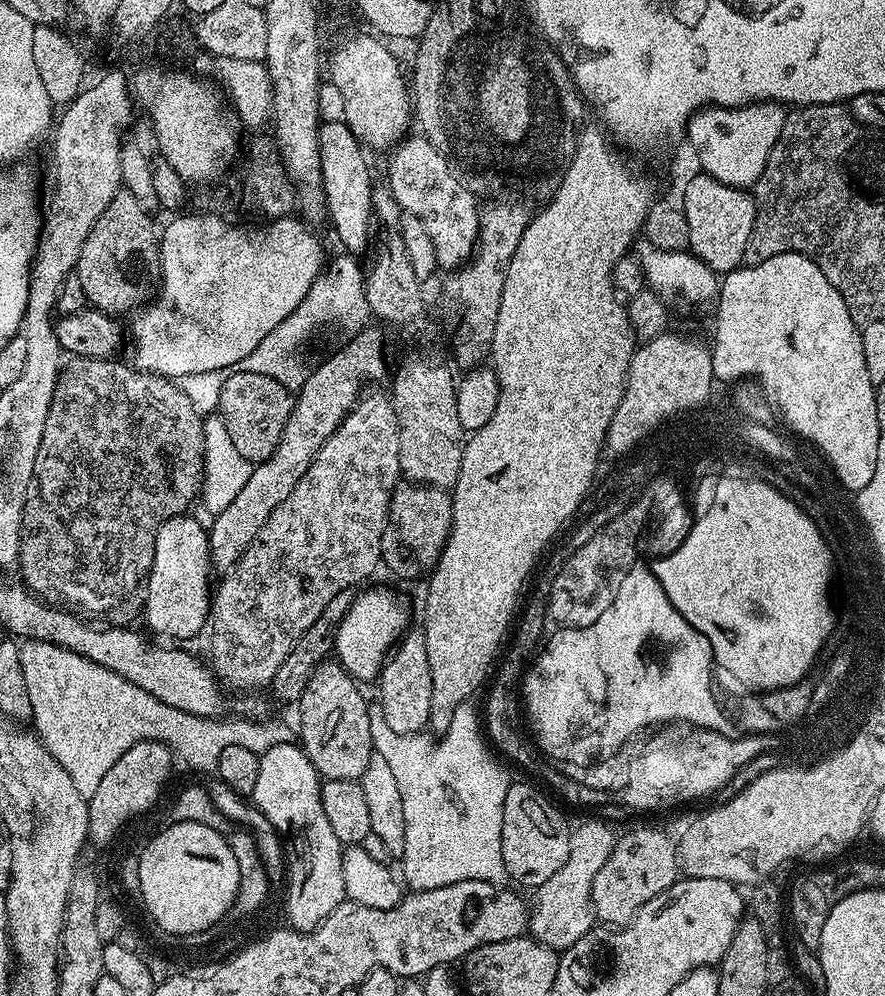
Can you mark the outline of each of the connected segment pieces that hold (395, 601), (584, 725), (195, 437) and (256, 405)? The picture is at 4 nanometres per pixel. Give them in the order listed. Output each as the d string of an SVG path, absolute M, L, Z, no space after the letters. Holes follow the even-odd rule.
M367 588L353 599L340 623L342 634L336 634L334 641L335 659L342 667L350 666L354 674L360 674L360 682L370 682L370 674L379 677L386 657L409 627L408 604L398 593L388 588Z
M648 566L642 572L632 572L631 576L628 576L623 583L623 588L620 588L620 596L616 601L616 605L613 605L612 612L604 612L603 616L600 616L599 624L593 624L592 628L587 628L585 631L564 632L563 635L556 636L556 639L552 640L551 646L539 649L538 655L531 661L530 667L522 677L522 708L526 713L526 720L530 725L531 735L534 737L540 752L545 757L551 758L564 766L568 765L572 760L585 761L591 758L595 765L599 765L603 761L603 756L614 755L635 732L642 731L644 727L647 729L649 726L653 726L658 719L664 719L665 717L675 716L677 720L687 718L695 720L699 724L707 724L710 729L726 729L728 725L725 724L724 717L720 716L715 705L712 705L712 697L715 693L710 642L702 633L694 630L690 626L690 622L686 622L686 618L682 618L680 611L670 602L666 590L662 590L655 571ZM651 640L657 640L658 643L672 648L668 652L668 661L665 662L664 669L661 672L651 672L648 669L647 662L644 661L644 647Z
M76 358L72 365L65 367L59 374L59 383L53 394L49 416L42 432L41 445L38 447L37 460L34 462L32 483L25 500L22 514L19 579L29 592L53 606L75 606L85 608L96 616L105 616L105 621L116 626L124 626L142 612L142 589L152 571L154 562L155 535L167 519L183 516L193 507L197 493L197 480L200 474L200 431L196 417L191 416L192 405L181 385L175 379L160 376L157 372L143 371L131 363L119 364L116 358Z
M233 374L223 383L218 414L230 434L230 442L234 442L238 454L242 454L249 464L258 465L274 454L274 446L278 446L278 438L282 438L286 418L290 418L293 399L293 393L286 385L265 374Z

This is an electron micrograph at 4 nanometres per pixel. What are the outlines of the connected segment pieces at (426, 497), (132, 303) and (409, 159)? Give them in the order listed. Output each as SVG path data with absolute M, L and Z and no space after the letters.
M397 483L390 498L386 530L382 534L380 559L383 567L404 580L427 577L436 567L451 529L452 497L445 489L432 488L428 484Z
M121 190L114 200L106 206L101 217L94 222L89 237L83 243L82 254L79 255L74 275L82 282L85 301L99 312L118 314L116 312L135 313L145 307L153 299L160 278L160 238L158 228L152 225L148 217L146 204L134 193Z
M423 134L412 135L405 135L404 139L391 149L386 187L398 202L401 213L414 214L414 218L418 218L422 226L426 226L426 234L430 234L430 242L434 242L434 258L437 265L444 270L455 270L472 259L472 251L476 248L476 239L480 233L481 209L478 204L476 208L477 197L453 172L447 158Z

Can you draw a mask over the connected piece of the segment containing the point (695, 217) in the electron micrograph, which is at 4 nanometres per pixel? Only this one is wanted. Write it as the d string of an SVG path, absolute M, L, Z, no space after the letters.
M692 176L686 182L686 226L690 226L688 247L717 274L727 274L744 264L746 242L754 226L756 202L751 191L726 186L713 176Z

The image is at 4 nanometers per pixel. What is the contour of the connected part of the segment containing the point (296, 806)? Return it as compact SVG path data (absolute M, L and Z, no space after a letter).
M278 742L273 748L263 753L260 765L258 766L258 786L254 793L254 803L258 810L262 810L262 814L266 814L266 818L270 818L270 822L274 826L274 830L280 834L280 839L284 842L284 855L286 857L286 889L288 888L288 920L287 923L296 930L311 930L320 926L321 920L326 919L330 912L336 908L337 904L345 903L344 883L342 882L342 858L344 857L344 848L338 846L337 840L334 838L334 830L330 830L330 826L326 822L326 814L320 809L320 786L322 777L319 772L313 768L310 758L303 752L298 750L295 743L284 744Z

